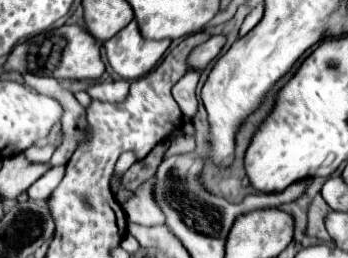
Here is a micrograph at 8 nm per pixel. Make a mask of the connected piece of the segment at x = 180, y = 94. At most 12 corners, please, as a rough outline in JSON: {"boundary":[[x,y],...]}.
{"boundary":[[187,71],[173,87],[185,119],[197,113],[199,71]]}

